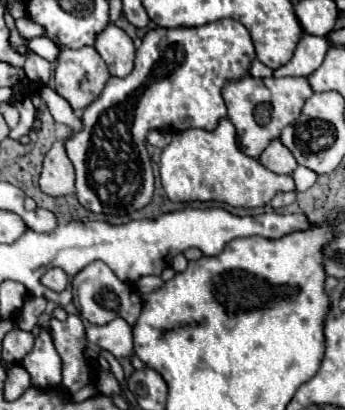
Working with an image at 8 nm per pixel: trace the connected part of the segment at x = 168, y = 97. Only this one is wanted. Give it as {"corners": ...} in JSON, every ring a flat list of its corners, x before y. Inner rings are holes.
{"corners":[[221,19,203,27,193,29,151,29,147,31,141,47,137,49,135,67,125,77,109,77,103,93,97,101,93,101,83,113,83,129,69,135,65,139,65,151,67,157,73,163,75,169,75,187,77,187,77,199,79,203,93,213,103,215,127,215,131,209,133,213,143,209,151,203,153,191,155,191,155,177,153,167,149,161,149,153,145,149,147,145,147,133,153,129,215,129,217,121,227,115,221,87,231,81,239,79,243,75,249,75,249,65,255,59,255,49,251,43,251,37,247,29,235,21,235,19],[101,157,109,157,115,165,115,173,109,167,97,167,95,161]]}

